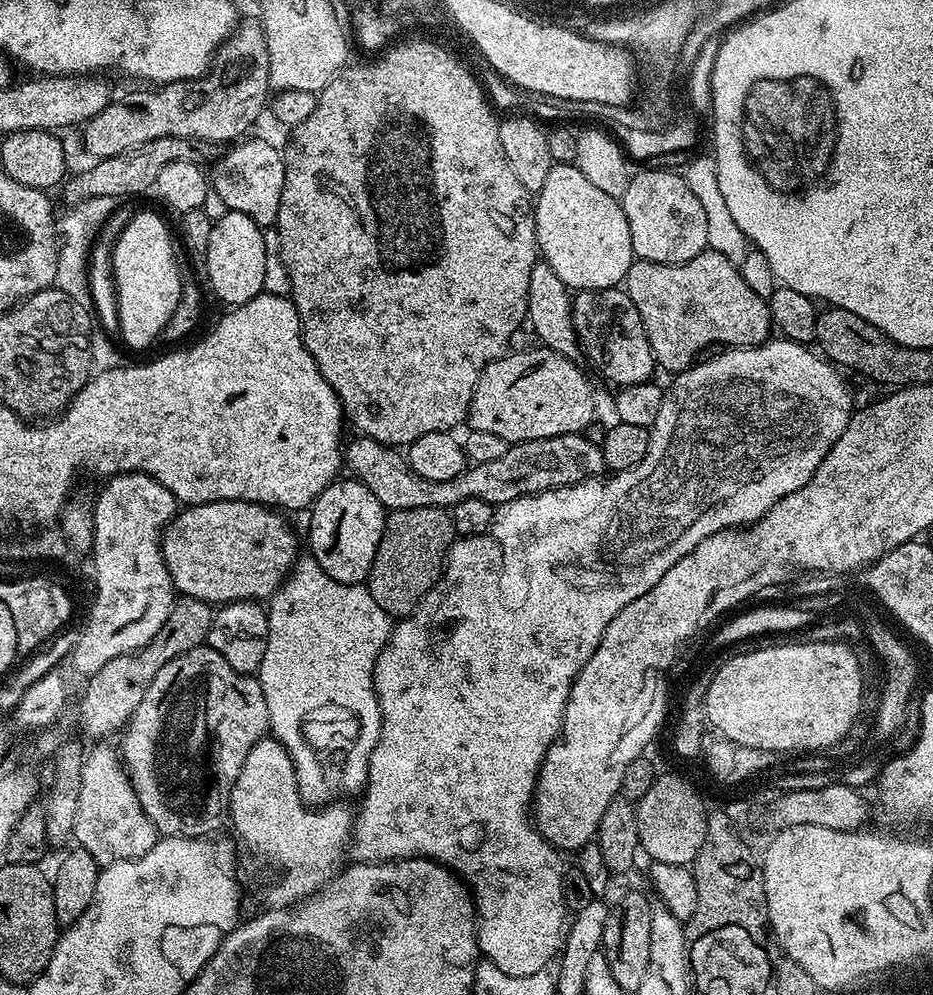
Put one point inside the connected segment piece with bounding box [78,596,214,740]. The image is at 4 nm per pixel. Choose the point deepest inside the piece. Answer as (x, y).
(112, 694)

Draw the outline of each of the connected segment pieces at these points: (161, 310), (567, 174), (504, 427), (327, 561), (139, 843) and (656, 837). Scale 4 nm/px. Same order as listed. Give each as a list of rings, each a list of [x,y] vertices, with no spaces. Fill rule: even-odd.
[[[137,211],[129,225],[122,231],[116,245],[113,246],[112,270],[116,285],[117,316],[120,319],[119,339],[124,339],[132,348],[148,348],[157,339],[163,337],[166,322],[178,306],[182,275],[176,265],[176,252],[172,249],[174,236],[168,233],[164,220],[156,212]]]
[[[553,163],[546,183],[535,197],[534,211],[539,255],[569,290],[623,285],[634,257],[630,226],[620,200],[602,194],[575,163]]]
[[[535,346],[529,352],[509,351],[487,364],[472,391],[472,401],[466,417],[467,427],[498,434],[506,438],[509,445],[521,444],[527,440],[541,440],[565,436],[571,432],[580,434],[597,419],[596,400],[592,397],[592,386],[580,373],[576,362],[566,356],[559,356],[554,350]]]
[[[355,478],[344,479],[333,480],[313,502],[311,506],[313,517],[306,541],[312,547],[310,549],[311,557],[316,560],[322,570],[326,570],[326,574],[330,574],[330,578],[343,584],[359,584],[367,581],[368,571],[372,568],[374,554],[378,550],[378,542],[382,538],[386,510],[382,506],[382,502],[379,501],[377,493],[369,485],[361,484]]]
[[[97,743],[95,745],[97,748],[93,752],[91,749],[85,755],[82,778],[80,779],[78,814],[76,815],[76,830],[74,833],[75,843],[84,848],[86,854],[90,854],[90,858],[94,858],[96,863],[101,866],[122,862],[130,858],[138,858],[142,854],[146,854],[146,850],[150,850],[150,846],[154,846],[158,839],[156,828],[150,822],[150,818],[146,818],[146,814],[138,802],[138,794],[132,785],[131,776],[128,775],[125,765],[122,763],[119,751],[115,747],[107,748],[104,744],[106,743]]]
[[[680,774],[657,775],[654,786],[646,790],[644,797],[635,801],[636,817],[638,818],[638,838],[643,855],[649,856],[649,861],[657,864],[691,865],[703,844],[706,842],[707,820],[709,809],[704,809],[704,800],[696,793],[696,788],[688,780],[683,780]]]

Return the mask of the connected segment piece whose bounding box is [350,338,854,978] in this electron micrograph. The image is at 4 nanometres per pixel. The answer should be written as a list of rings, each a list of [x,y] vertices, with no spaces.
[[[769,338],[764,343],[756,344],[752,348],[725,347],[723,350],[717,351],[720,352],[717,356],[712,356],[709,360],[701,359],[699,362],[693,363],[691,366],[685,368],[684,371],[675,373],[671,377],[672,385],[667,385],[664,397],[662,398],[662,410],[658,410],[658,418],[653,422],[648,433],[646,458],[642,458],[642,462],[638,462],[638,466],[634,466],[625,472],[617,472],[609,475],[607,477],[609,480],[600,478],[583,480],[580,484],[571,484],[565,488],[551,488],[548,492],[539,492],[533,496],[519,496],[510,502],[499,505],[493,511],[490,526],[483,534],[480,536],[466,536],[457,539],[453,543],[452,547],[448,550],[448,558],[443,572],[440,573],[440,579],[420,599],[420,605],[410,615],[395,621],[393,630],[388,636],[388,641],[380,651],[380,656],[376,660],[372,676],[373,690],[376,692],[378,706],[380,707],[380,737],[370,754],[368,782],[366,791],[363,793],[363,796],[365,795],[364,801],[360,804],[360,812],[358,808],[354,816],[352,838],[350,841],[351,859],[366,864],[378,864],[394,860],[436,860],[439,864],[443,864],[445,868],[455,872],[470,889],[471,899],[476,905],[476,942],[479,951],[482,953],[483,959],[494,962],[494,966],[498,966],[498,970],[502,970],[502,974],[523,978],[530,974],[543,972],[549,967],[548,963],[551,962],[552,955],[554,955],[554,960],[554,957],[562,948],[562,937],[566,932],[566,918],[564,920],[564,916],[566,917],[566,909],[564,899],[562,898],[562,882],[564,881],[564,873],[566,871],[566,863],[564,864],[563,860],[565,857],[562,855],[561,849],[552,845],[536,829],[536,825],[530,817],[534,812],[536,777],[540,767],[544,764],[544,755],[548,753],[552,744],[557,743],[558,737],[561,735],[564,726],[564,711],[568,705],[570,690],[574,686],[574,682],[578,678],[582,666],[586,666],[586,662],[590,662],[594,650],[598,650],[598,642],[602,642],[602,634],[606,634],[606,626],[610,626],[610,622],[614,622],[618,610],[630,606],[630,602],[634,602],[634,598],[642,598],[642,594],[646,594],[646,590],[650,590],[650,586],[654,586],[654,582],[658,582],[658,578],[662,578],[662,574],[666,574],[666,570],[670,570],[670,566],[674,566],[674,562],[686,558],[686,554],[690,554],[690,550],[694,550],[694,546],[698,546],[698,542],[702,542],[702,538],[710,538],[710,534],[720,532],[723,528],[735,528],[737,526],[754,524],[763,518],[779,500],[786,498],[786,494],[794,494],[794,490],[802,490],[802,486],[806,486],[806,482],[810,482],[810,478],[814,478],[814,470],[818,470],[822,458],[826,458],[826,454],[830,454],[834,442],[838,442],[838,438],[842,438],[842,434],[848,429],[848,423],[851,422],[854,411],[852,396],[848,393],[848,384],[840,377],[842,372],[837,365],[829,362],[823,355],[817,354],[815,351],[812,353],[812,350],[809,345],[799,344],[793,340]]]

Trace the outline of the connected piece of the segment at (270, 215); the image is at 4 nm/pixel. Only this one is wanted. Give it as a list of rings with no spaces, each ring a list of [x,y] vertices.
[[[250,138],[233,143],[228,148],[229,152],[227,149],[211,165],[210,188],[218,194],[218,198],[222,198],[227,211],[246,214],[246,218],[254,218],[256,224],[268,230],[275,225],[278,206],[282,202],[284,153],[268,140],[248,139]]]

